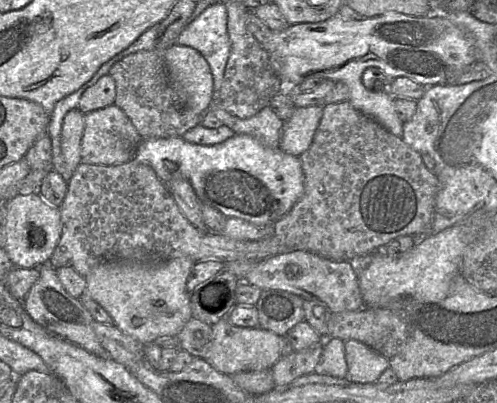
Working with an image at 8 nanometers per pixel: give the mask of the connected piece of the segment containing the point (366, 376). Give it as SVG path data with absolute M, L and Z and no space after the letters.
M352 339L345 341L345 358L348 367L346 378L355 383L374 384L389 368L389 359Z

